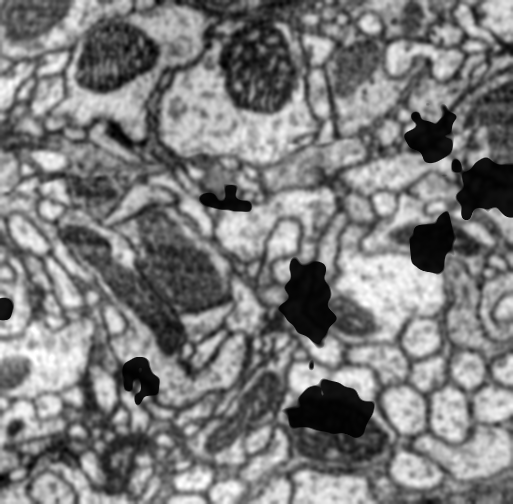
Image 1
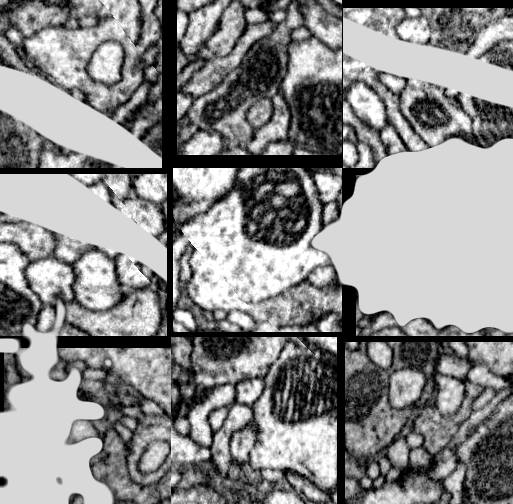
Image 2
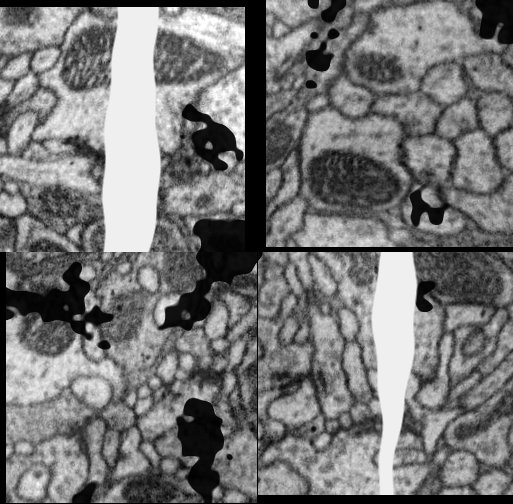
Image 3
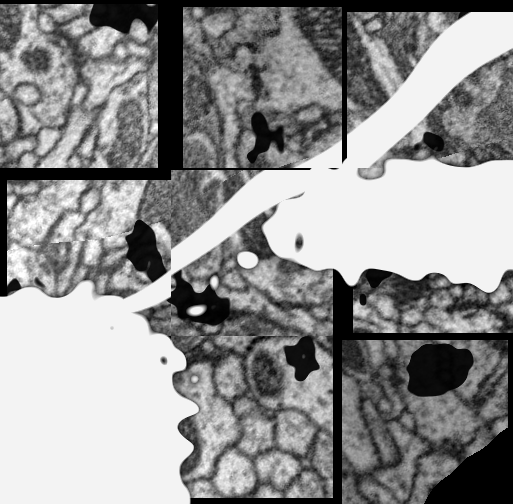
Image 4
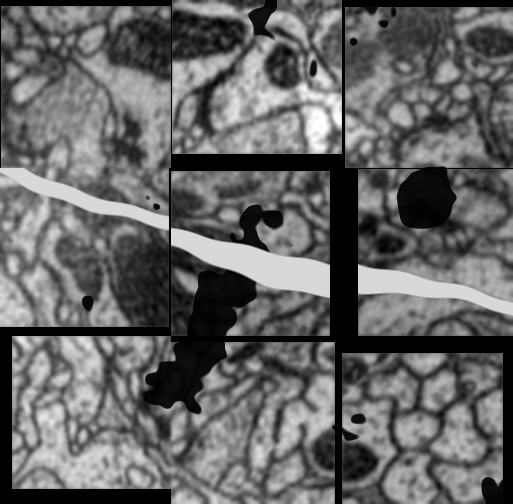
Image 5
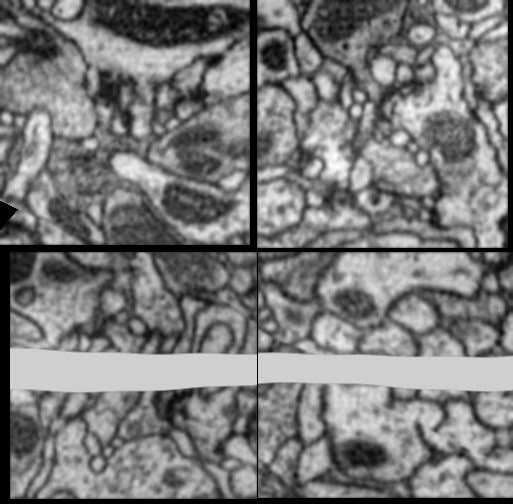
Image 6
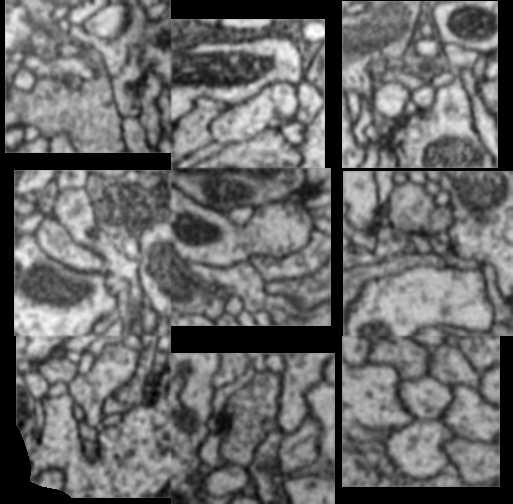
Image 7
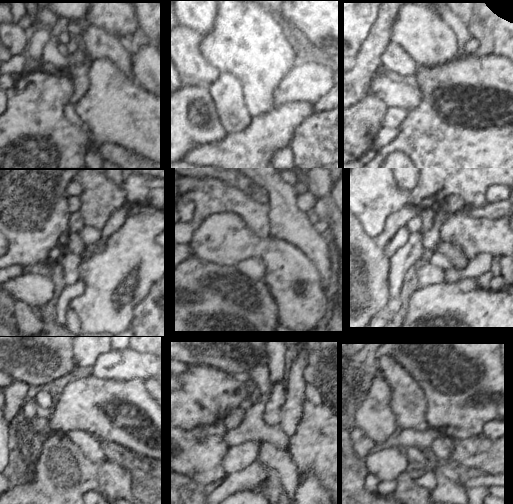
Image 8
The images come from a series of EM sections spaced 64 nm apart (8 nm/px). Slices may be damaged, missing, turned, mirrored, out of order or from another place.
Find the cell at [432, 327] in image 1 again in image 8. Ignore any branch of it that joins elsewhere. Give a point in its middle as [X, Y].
[150, 70]

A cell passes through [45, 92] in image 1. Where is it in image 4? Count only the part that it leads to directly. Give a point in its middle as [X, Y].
[215, 24]

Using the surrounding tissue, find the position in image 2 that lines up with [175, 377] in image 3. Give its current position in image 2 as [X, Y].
[411, 456]

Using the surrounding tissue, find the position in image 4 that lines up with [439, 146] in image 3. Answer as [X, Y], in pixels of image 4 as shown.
[242, 467]

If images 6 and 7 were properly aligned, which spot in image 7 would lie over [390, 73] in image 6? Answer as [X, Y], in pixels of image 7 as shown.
[397, 106]

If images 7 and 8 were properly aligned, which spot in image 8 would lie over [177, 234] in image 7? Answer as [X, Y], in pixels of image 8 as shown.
[309, 293]

